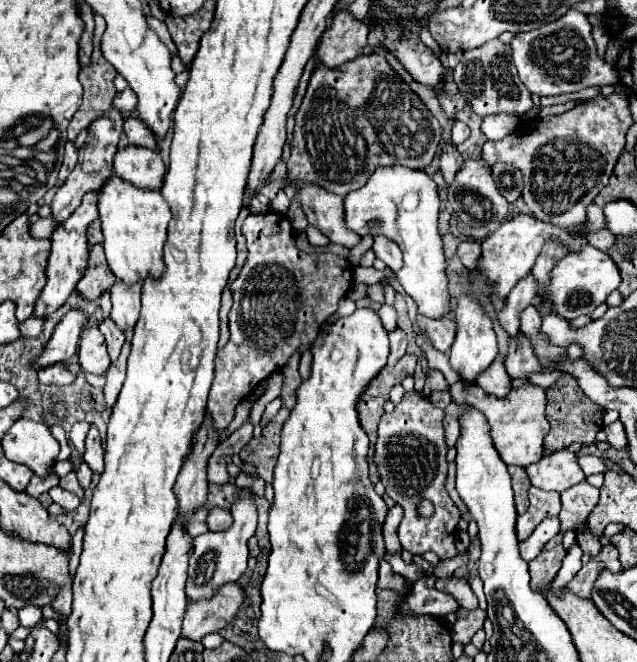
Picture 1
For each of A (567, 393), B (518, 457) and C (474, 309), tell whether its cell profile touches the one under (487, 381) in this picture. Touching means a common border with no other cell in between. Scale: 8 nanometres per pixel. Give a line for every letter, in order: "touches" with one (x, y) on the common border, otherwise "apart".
A: apart
B: touches (492, 394)
C: touches (484, 370)

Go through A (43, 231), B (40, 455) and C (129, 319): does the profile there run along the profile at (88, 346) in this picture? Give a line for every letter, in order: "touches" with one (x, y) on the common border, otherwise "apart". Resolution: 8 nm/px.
A: apart
B: apart
C: apart

